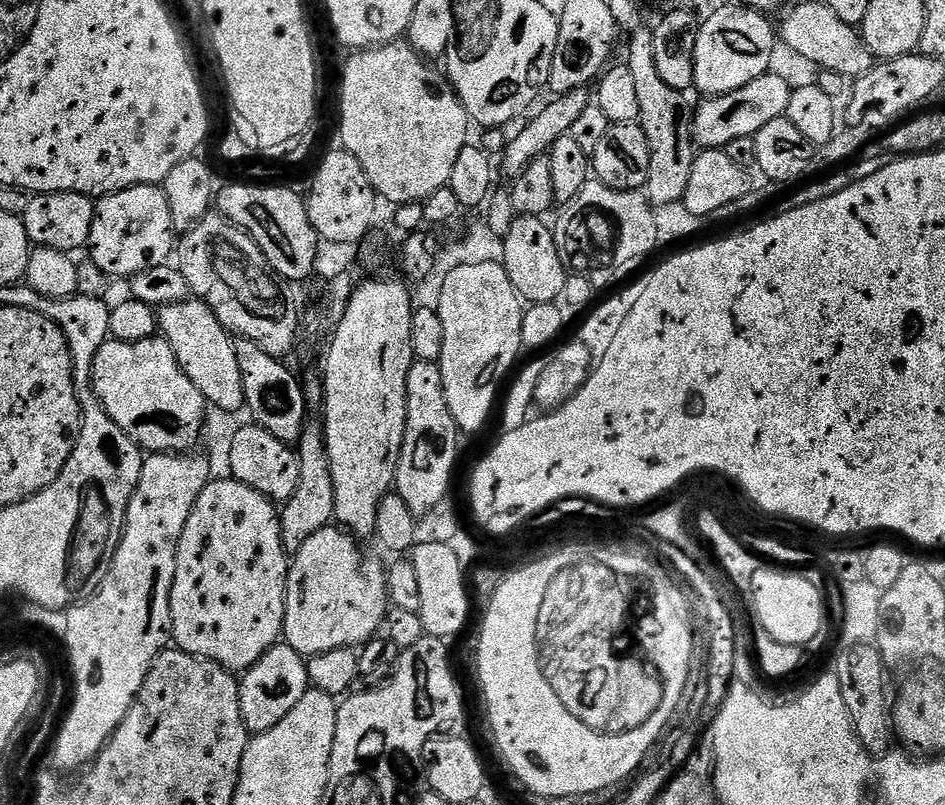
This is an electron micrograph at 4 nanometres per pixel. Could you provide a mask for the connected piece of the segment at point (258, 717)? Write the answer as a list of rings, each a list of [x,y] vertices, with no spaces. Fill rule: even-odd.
[[[281,642],[275,644],[270,650],[266,650],[266,654],[262,654],[262,658],[258,658],[258,662],[254,662],[254,666],[250,666],[247,672],[239,677],[239,682],[242,722],[248,727],[249,733],[259,734],[278,726],[278,722],[282,722],[282,718],[286,718],[286,714],[290,714],[290,710],[294,710],[294,706],[298,706],[302,694],[310,691],[308,661],[298,654],[298,650]]]

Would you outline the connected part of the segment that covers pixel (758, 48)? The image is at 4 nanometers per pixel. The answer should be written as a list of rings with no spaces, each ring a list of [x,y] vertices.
[[[743,3],[724,4],[717,12],[712,12],[708,17],[703,17],[698,46],[694,46],[694,88],[695,91],[704,93],[705,97],[730,94],[750,82],[754,78],[765,75],[770,66],[770,54],[774,54],[774,46],[778,42],[778,32],[771,24],[769,17],[755,8],[745,8]]]

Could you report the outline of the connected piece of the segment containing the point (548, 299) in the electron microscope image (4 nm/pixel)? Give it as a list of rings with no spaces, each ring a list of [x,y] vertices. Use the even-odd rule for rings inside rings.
[[[517,216],[510,230],[502,238],[504,257],[502,263],[516,295],[529,305],[550,304],[559,301],[564,295],[564,283],[569,273],[558,254],[555,231],[549,221],[539,216]]]

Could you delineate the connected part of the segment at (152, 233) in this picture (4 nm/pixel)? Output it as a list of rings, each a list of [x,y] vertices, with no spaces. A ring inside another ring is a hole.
[[[139,184],[121,192],[111,192],[95,201],[96,213],[90,226],[90,238],[86,245],[87,255],[109,278],[137,276],[142,270],[150,270],[159,264],[169,263],[174,252],[174,233],[170,222],[170,202],[166,202],[163,187],[154,184]]]

